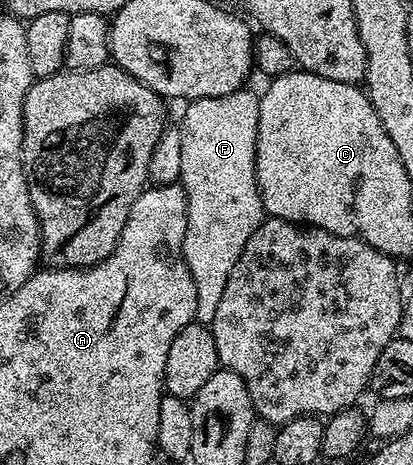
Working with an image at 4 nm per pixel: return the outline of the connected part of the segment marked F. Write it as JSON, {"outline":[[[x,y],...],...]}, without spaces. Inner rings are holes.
{"outline":[[[247,87],[239,88],[237,92],[231,92],[225,96],[210,96],[191,101],[184,112],[184,121],[178,124],[180,137],[182,138],[182,170],[179,183],[184,190],[184,198],[188,202],[188,217],[186,218],[186,238],[184,239],[184,261],[194,278],[194,290],[196,291],[196,320],[201,324],[211,325],[214,318],[214,310],[218,310],[218,301],[222,299],[222,290],[226,290],[226,282],[230,278],[230,270],[234,270],[234,262],[242,254],[246,242],[250,242],[250,234],[258,230],[258,226],[266,219],[264,203],[258,190],[256,181],[256,127],[260,117],[260,96],[257,93],[248,92]]]}

